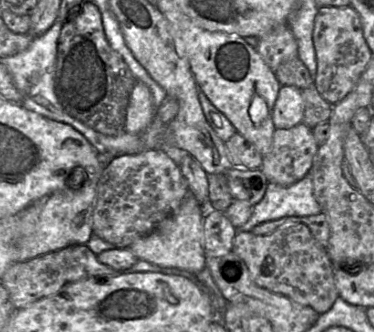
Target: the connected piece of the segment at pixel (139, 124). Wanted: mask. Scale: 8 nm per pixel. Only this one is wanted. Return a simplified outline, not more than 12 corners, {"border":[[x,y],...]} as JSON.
{"border":[[136,81],[125,131],[144,132],[155,119],[149,88]]}

